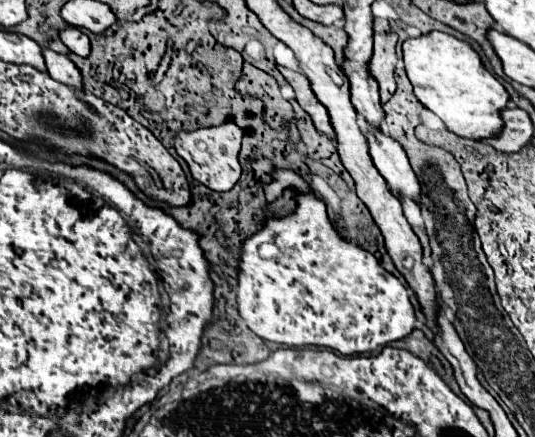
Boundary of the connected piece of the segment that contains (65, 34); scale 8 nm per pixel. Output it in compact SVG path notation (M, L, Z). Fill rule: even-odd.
M79 28L61 30L61 40L77 56L87 56L89 54L89 38Z

